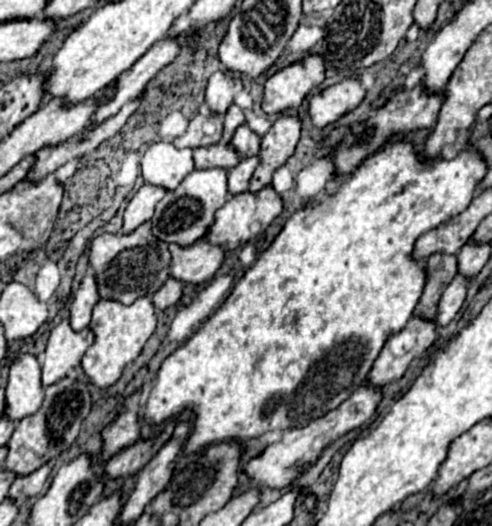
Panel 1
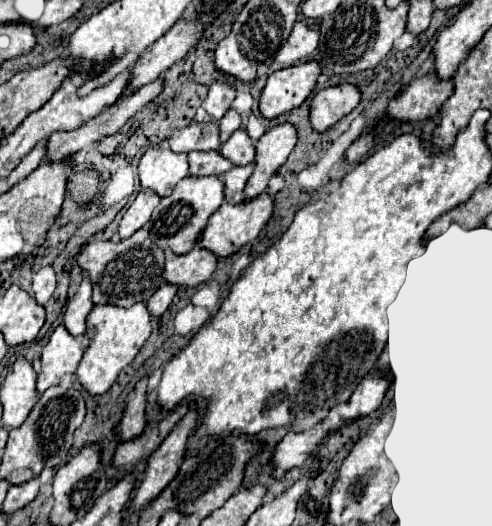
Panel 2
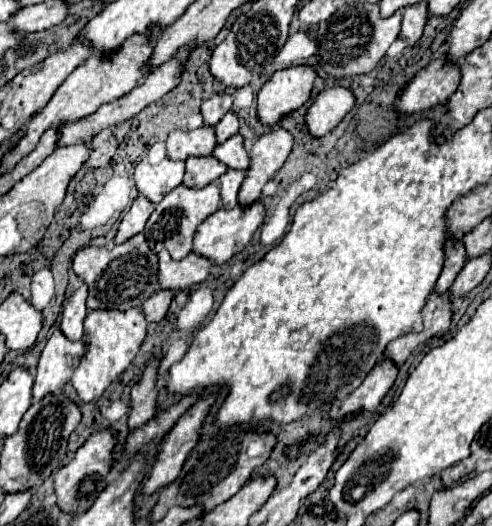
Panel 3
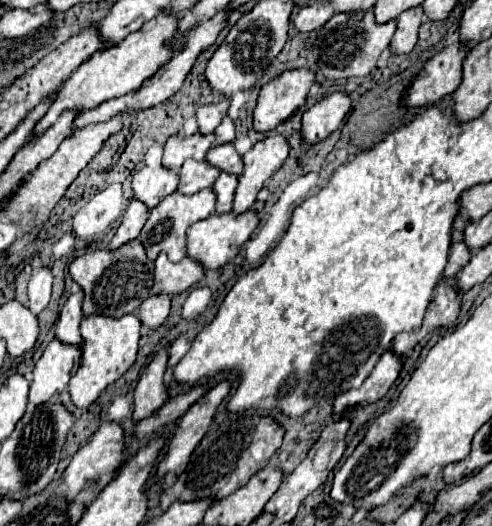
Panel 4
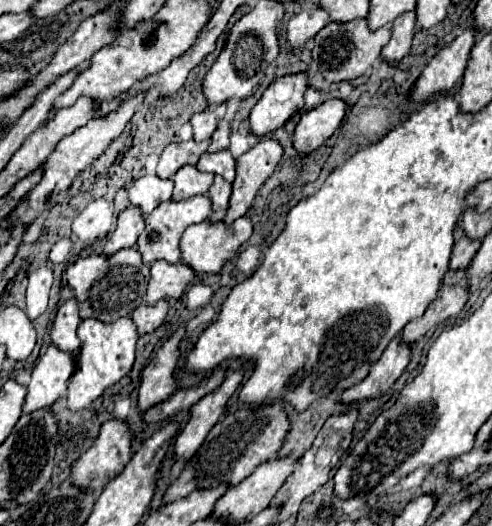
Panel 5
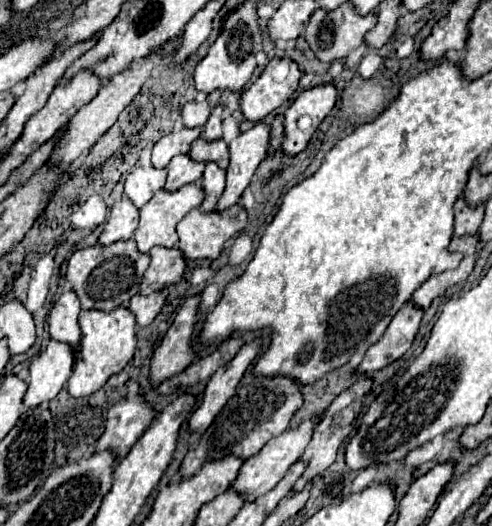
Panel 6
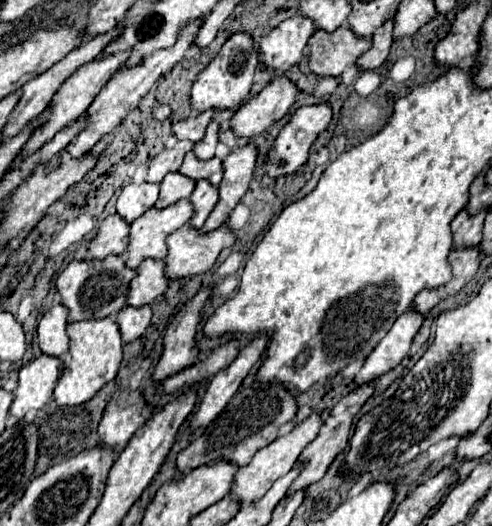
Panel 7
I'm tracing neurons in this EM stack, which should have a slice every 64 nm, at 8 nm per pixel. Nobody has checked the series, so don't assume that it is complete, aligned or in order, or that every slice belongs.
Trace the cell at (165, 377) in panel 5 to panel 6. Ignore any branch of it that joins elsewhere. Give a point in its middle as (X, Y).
(175, 355)

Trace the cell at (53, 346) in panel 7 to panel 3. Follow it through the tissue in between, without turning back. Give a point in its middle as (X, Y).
(72, 321)

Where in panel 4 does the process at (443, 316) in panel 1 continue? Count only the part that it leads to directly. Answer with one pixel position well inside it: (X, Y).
(483, 263)

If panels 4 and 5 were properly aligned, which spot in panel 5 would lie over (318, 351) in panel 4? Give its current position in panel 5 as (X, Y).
(318, 351)

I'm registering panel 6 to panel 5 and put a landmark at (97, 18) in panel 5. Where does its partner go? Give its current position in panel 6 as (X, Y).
(90, 4)

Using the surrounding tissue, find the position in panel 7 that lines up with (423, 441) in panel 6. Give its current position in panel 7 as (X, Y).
(412, 458)

